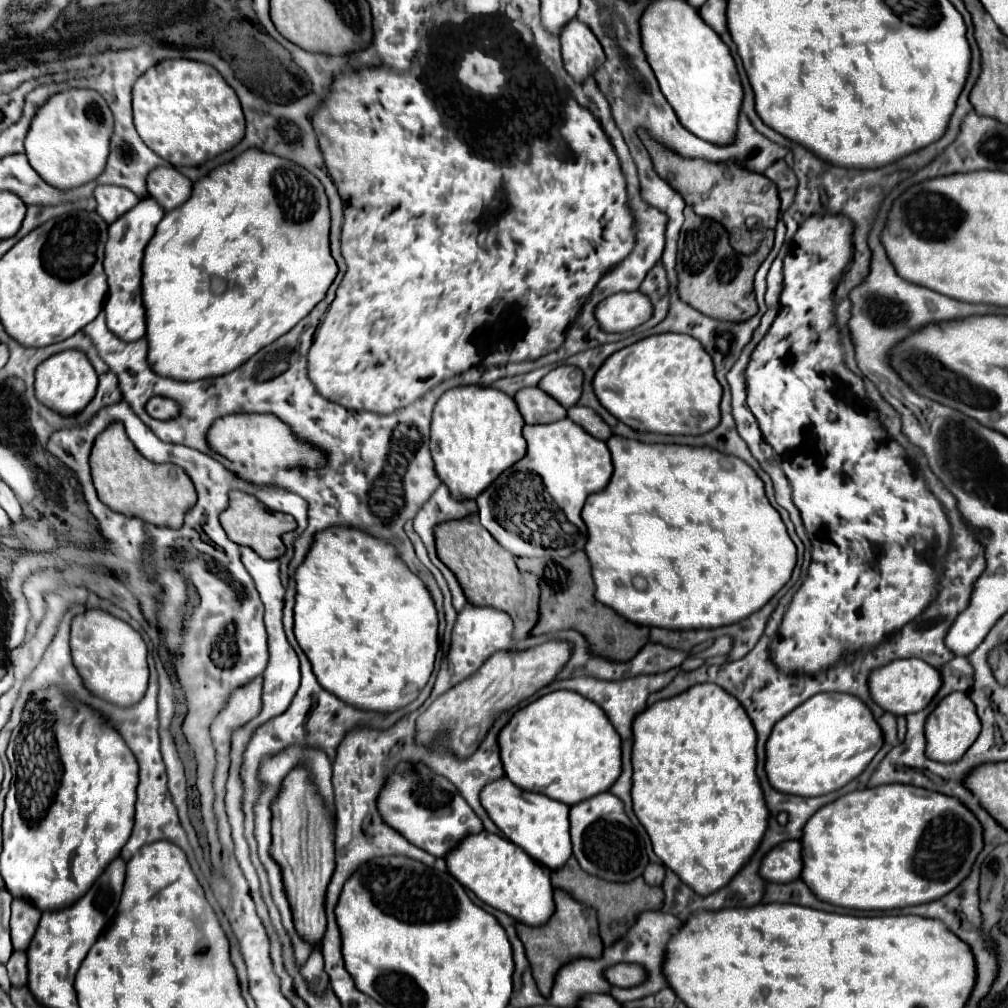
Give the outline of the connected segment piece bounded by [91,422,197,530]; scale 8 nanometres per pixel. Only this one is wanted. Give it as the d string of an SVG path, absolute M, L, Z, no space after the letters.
M121 422L111 424L101 436L97 436L91 450L91 474L95 490L105 506L113 512L139 518L153 526L181 528L185 514L195 506L197 494L189 476L175 464L147 462L127 438Z

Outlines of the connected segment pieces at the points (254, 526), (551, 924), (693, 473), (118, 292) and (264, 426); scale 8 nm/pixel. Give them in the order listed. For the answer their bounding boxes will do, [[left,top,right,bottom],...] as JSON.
[[221,490,297,560],[517,890,603,998],[581,436,795,630],[105,198,165,342],[207,412,327,472]]

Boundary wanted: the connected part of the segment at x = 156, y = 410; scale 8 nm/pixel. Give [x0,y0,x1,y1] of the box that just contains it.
[145,398,177,420]

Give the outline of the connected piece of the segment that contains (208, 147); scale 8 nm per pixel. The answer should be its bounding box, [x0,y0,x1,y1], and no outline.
[133,60,245,168]

